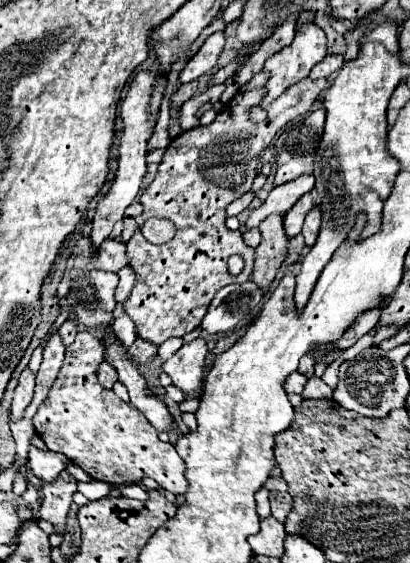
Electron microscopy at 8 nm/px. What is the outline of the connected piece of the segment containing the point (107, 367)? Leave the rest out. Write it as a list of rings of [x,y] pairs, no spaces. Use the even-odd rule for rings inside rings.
[[[106,360],[98,366],[98,374],[96,376],[98,376],[98,382],[106,389],[112,389],[114,382],[118,380],[118,374],[116,374],[114,366],[110,362],[106,362]]]

